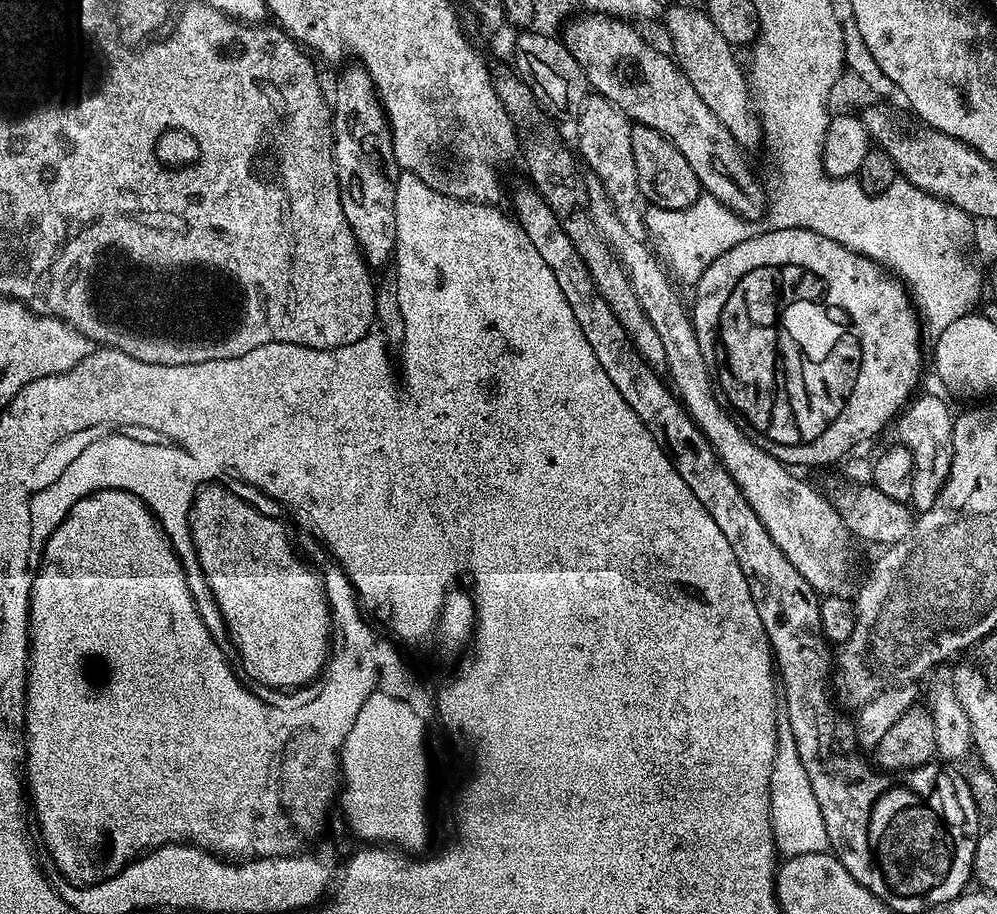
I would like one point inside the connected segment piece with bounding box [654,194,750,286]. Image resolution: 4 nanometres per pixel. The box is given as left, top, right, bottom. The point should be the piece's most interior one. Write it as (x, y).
(694, 237)

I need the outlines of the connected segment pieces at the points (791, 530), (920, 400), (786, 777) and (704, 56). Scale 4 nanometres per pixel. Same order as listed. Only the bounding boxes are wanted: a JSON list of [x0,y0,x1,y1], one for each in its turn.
[[586,175,854,596],[895,395,954,512],[768,707,829,857],[668,8,758,150]]

